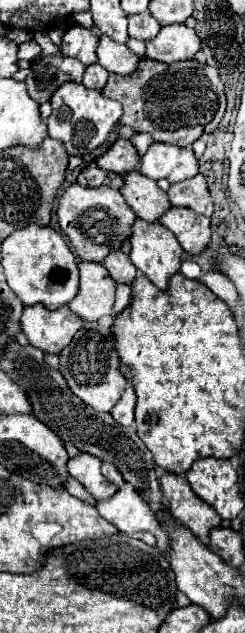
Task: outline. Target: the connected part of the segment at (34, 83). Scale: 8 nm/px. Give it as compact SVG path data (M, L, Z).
M53 54L43 58L37 66L31 66L31 72L25 80L29 96L37 102L49 102L55 90L67 82L81 82L85 66L77 64L77 60L69 60L61 54Z

